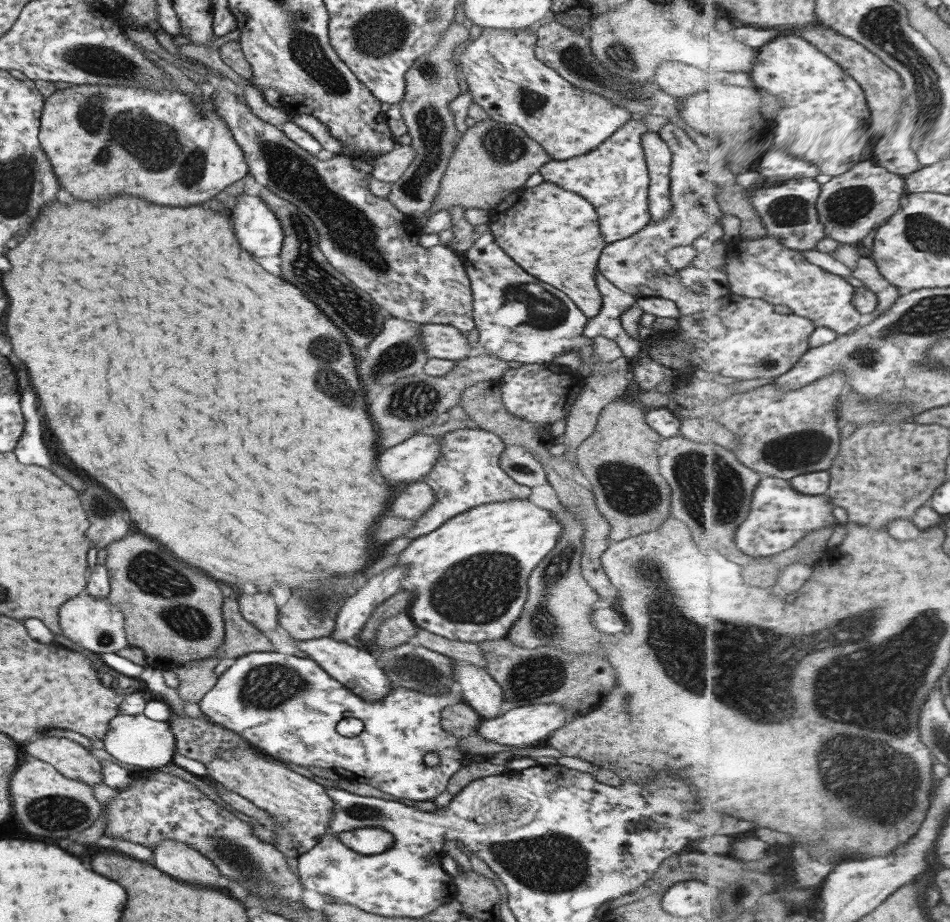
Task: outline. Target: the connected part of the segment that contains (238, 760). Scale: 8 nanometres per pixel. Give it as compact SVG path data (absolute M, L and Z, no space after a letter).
M182 715L169 721L169 725L175 737L175 752L205 764L206 779L214 780L230 789L230 792L246 797L275 820L272 830L276 847L286 857L298 858L308 852L330 830L334 801L319 783L274 763L274 760L270 761L242 736L212 720Z

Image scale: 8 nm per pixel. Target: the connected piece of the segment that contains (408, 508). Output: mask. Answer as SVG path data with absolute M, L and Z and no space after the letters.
M422 480L406 482L390 503L390 514L408 520L420 518L434 504L435 494Z

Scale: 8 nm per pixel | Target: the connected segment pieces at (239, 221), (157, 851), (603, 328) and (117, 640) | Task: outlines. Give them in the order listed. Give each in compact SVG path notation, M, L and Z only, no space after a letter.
M243 192L237 196L237 203L232 212L234 212L234 218L232 218L234 234L238 236L242 248L246 248L248 252L252 252L254 256L260 256L260 258L264 258L264 256L270 258L270 256L280 254L280 248L283 247L285 237L281 222L259 196L251 197Z
M163 840L152 848L152 852L155 860L153 865L164 874L200 886L218 886L218 868L210 860L206 860L206 856L194 852L188 844L177 840Z
M600 272L596 274L596 287L603 298L602 306L599 314L585 323L583 335L591 339L604 337L615 340L625 348L627 355L632 355L636 351L638 342L632 344L623 338L620 322L624 311L636 305L638 298L614 287Z
M76 596L60 606L60 626L66 638L72 640L90 652L102 654L105 652L116 653L129 646L125 631L125 618L122 611L112 604L108 598Z

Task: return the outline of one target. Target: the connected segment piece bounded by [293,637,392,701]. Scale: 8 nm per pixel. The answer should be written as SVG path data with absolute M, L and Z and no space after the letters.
M332 637L307 641L293 639L293 644L306 651L308 658L315 660L330 676L360 695L365 701L379 701L392 688L391 680L381 669L377 658L368 650L360 650Z

